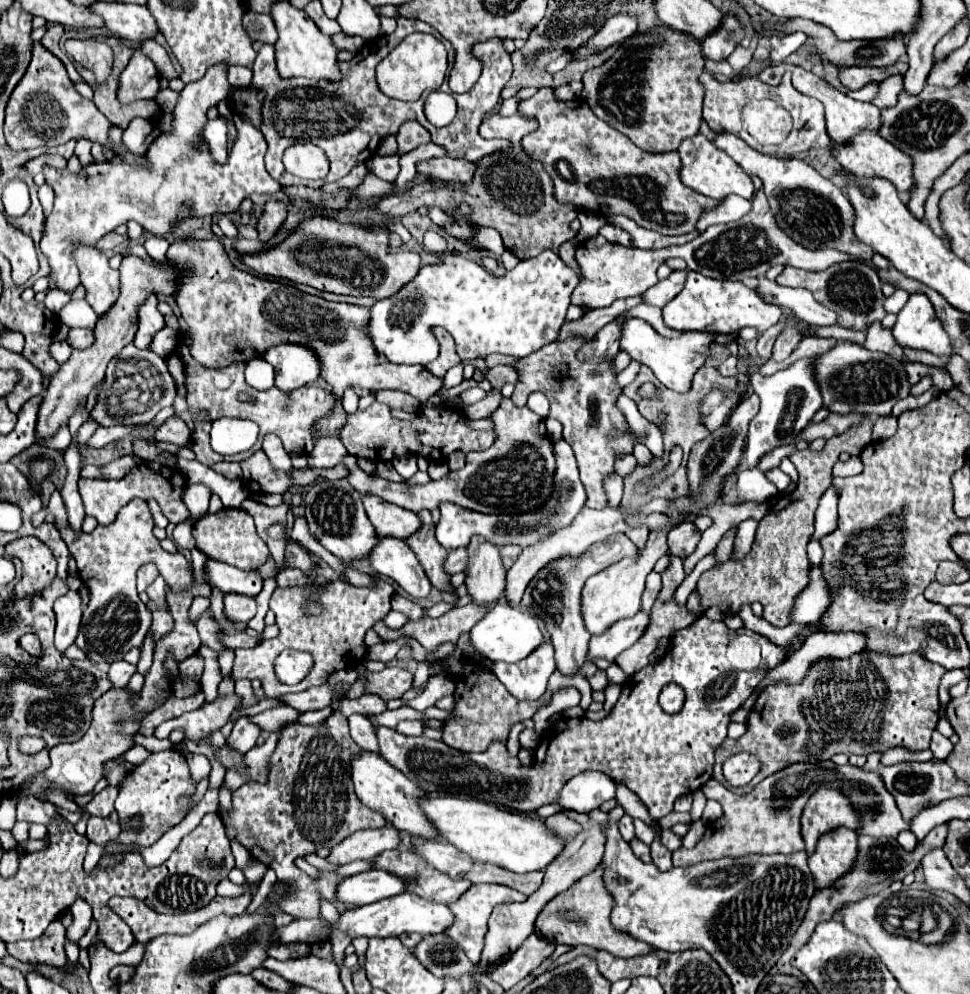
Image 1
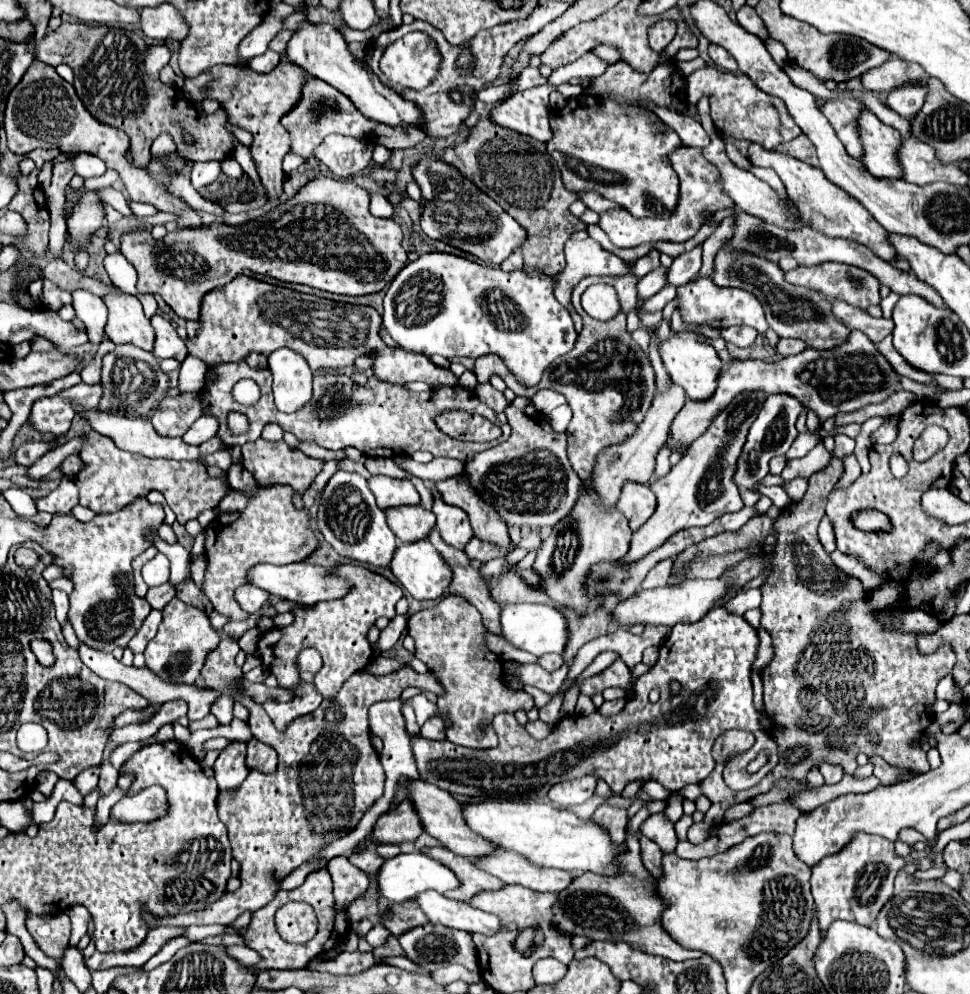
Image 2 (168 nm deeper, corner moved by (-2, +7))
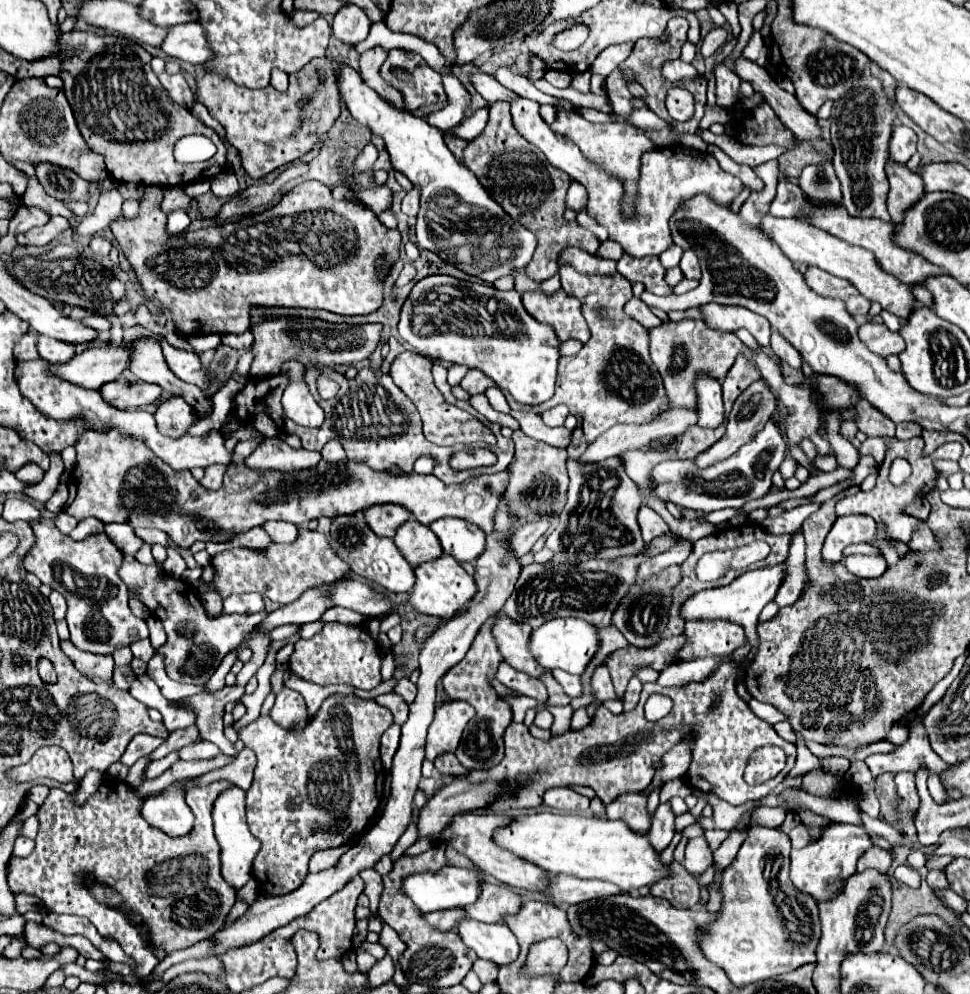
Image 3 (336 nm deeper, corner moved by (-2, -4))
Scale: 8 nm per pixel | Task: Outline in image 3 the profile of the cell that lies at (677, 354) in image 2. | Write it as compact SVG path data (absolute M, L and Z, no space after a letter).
M698 373L694 379L696 389L696 411L698 411L698 425L700 427L718 427L724 419L722 407L722 385L718 379L710 377L708 373Z

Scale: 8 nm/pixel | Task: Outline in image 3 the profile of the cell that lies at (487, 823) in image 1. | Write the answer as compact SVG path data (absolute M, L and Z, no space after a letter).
M516 815L508 825L494 831L494 841L550 875L564 873L580 879L608 881L624 893L636 893L640 887L652 885L668 875L668 867L660 863L646 835L636 835L622 821L596 819L592 815Z

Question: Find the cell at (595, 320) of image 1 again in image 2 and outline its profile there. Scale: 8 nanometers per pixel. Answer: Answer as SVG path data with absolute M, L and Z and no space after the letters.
M660 266L658 270L652 270L648 276L644 276L638 282L638 296L642 298L652 298L658 290L662 290L666 286L666 276L668 276L670 268Z

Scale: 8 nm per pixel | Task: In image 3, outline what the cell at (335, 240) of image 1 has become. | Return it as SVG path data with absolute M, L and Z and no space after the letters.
M304 181L288 191L276 207L236 223L184 231L174 237L166 237L164 225L166 215L160 211L158 189L146 187L146 195L140 201L140 215L136 219L116 221L110 229L132 265L146 297L165 306L175 327L186 335L244 333L250 323L250 305L312 307L342 315L372 313L384 299L384 279L376 283L376 259L378 255L388 259L390 269L398 261L402 243L400 231L384 227L364 203L336 201L332 189L320 181Z

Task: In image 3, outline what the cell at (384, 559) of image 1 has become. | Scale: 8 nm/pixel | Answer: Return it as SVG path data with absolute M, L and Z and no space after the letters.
M442 555L438 559L420 563L414 567L414 575L416 575L416 583L410 591L410 605L418 611L418 613L426 613L426 615L434 615L434 617L452 617L454 611L458 611L460 607L464 607L476 593L476 583L474 577L470 577L456 559L452 559L450 555Z

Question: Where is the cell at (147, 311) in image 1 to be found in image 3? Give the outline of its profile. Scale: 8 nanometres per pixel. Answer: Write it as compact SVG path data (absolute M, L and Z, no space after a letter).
M164 337L160 339L160 345L162 345L162 351L164 351L164 359L170 367L170 371L180 377L182 381L188 381L188 383L194 383L198 387L206 387L208 385L208 375L206 371L200 367L200 359L198 355L190 353L190 351L184 351L184 349L176 349L172 347Z

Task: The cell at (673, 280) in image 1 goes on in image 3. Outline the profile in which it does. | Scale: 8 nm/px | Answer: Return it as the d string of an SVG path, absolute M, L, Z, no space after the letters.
M684 251L682 261L680 261L680 269L682 269L682 273L684 273L686 279L700 281L702 271L700 271L700 263L698 263L698 257L694 255L694 251Z

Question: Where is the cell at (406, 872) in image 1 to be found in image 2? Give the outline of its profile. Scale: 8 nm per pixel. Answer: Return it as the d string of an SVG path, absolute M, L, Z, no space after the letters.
M444 846L428 848L428 850L424 850L424 854L440 860L442 864L448 864L448 868L452 868L452 872L456 872L456 876L460 876L462 886L456 892L446 892L444 894L446 898L468 902L472 896L476 896L476 894L480 894L484 890L500 890L500 888L504 888L502 880L498 880L496 876L476 868L468 858L454 854Z

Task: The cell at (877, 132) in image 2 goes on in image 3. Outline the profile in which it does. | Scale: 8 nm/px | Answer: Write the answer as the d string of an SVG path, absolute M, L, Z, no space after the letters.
M888 157L888 167L884 169L888 175L888 213L892 217L892 221L900 221L900 215L912 205L916 203L922 193L924 193L924 183L920 179L918 173L910 171L908 165L900 165L900 163L892 163L892 159Z

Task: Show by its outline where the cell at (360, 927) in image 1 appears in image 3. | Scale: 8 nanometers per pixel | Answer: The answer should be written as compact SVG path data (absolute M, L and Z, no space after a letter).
M460 919L454 925L456 933L478 953L482 959L490 959L498 965L510 963L518 957L518 941L504 923L476 923L476 919Z

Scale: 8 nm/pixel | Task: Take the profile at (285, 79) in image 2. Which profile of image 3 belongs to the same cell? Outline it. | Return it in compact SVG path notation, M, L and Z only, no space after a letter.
M322 57L322 59L312 59L306 67L292 73L290 87L286 91L276 91L272 85L268 85L266 89L244 89L234 85L230 79L222 75L204 75L196 83L196 95L198 101L208 107L210 115L224 127L228 143L232 143L240 151L244 171L252 179L262 179L274 169L294 159L300 159L332 127L332 123L340 115L340 95L334 85L334 75L336 75L336 63L330 61L328 57Z

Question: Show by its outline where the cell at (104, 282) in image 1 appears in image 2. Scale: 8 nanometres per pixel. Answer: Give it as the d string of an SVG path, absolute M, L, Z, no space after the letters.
M124 292L104 296L104 304L110 312L106 336L114 344L132 344L152 352L156 334L150 324L150 318L142 310L142 304L134 296Z

